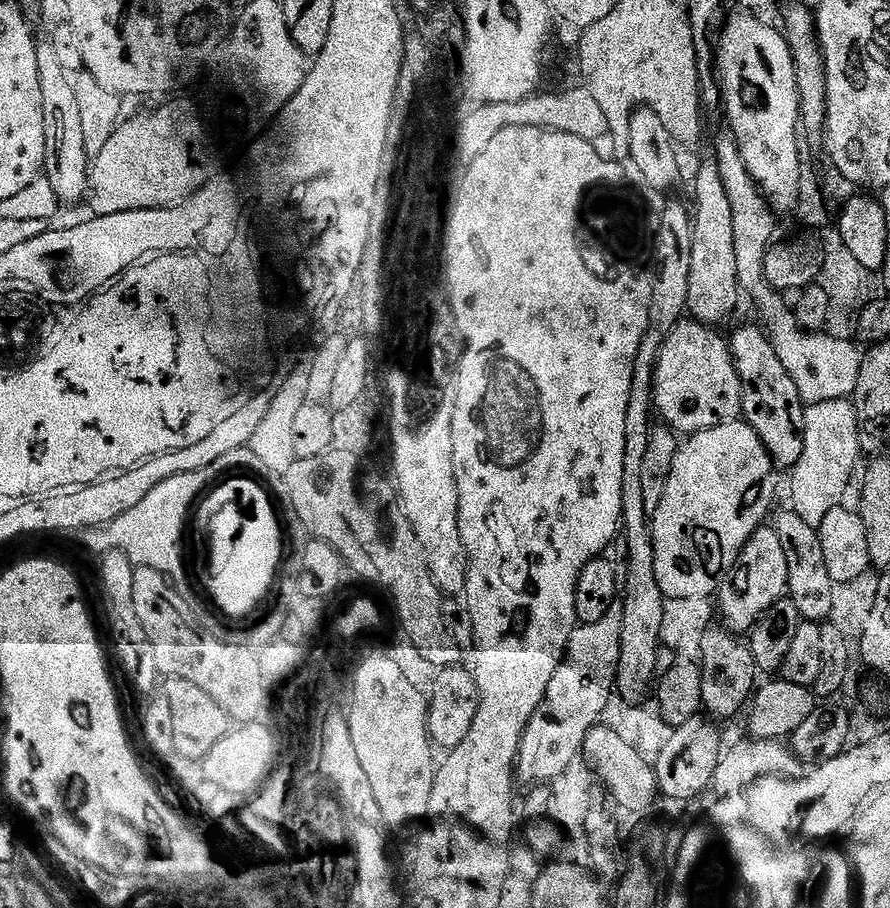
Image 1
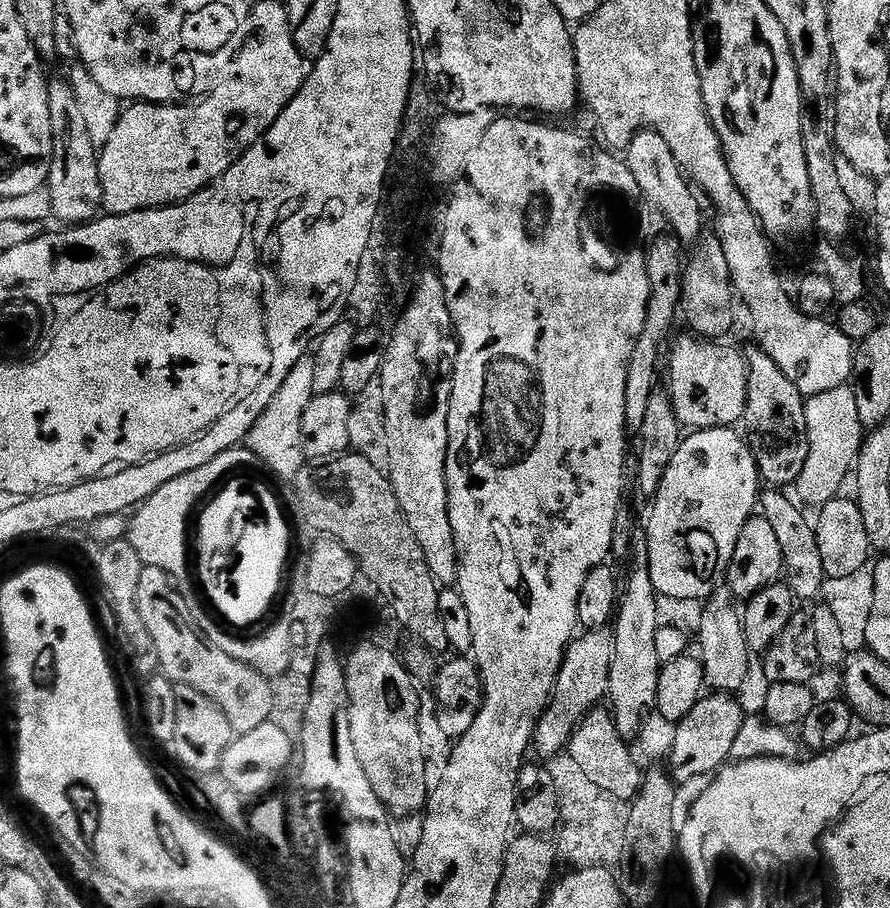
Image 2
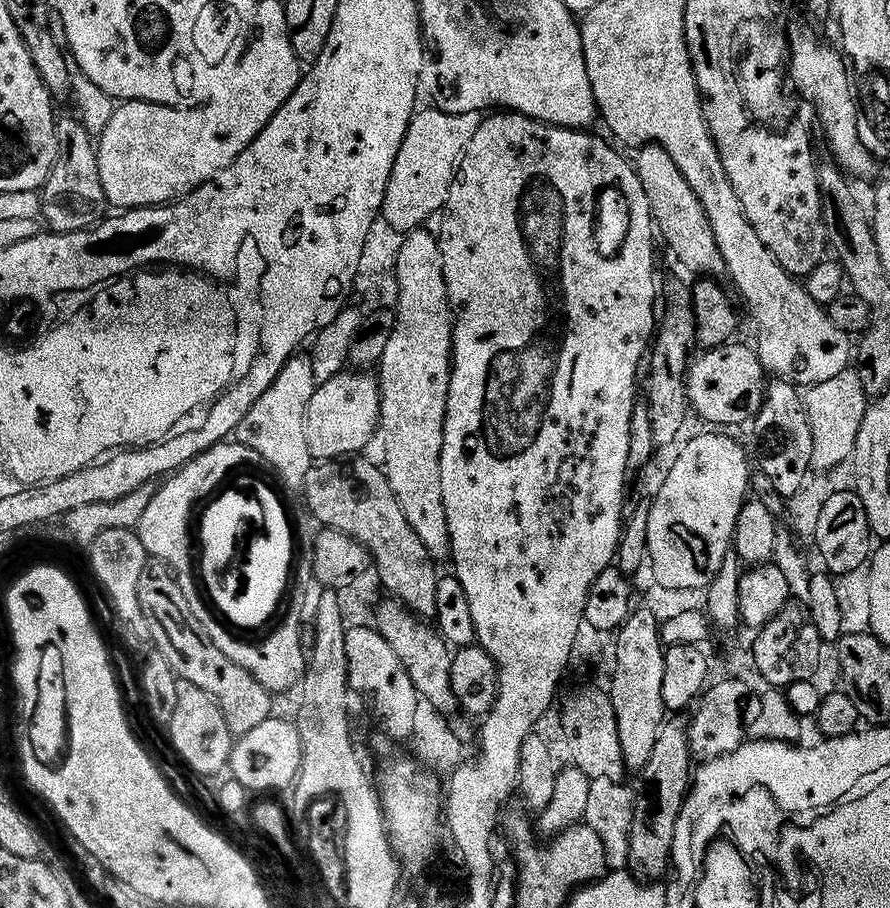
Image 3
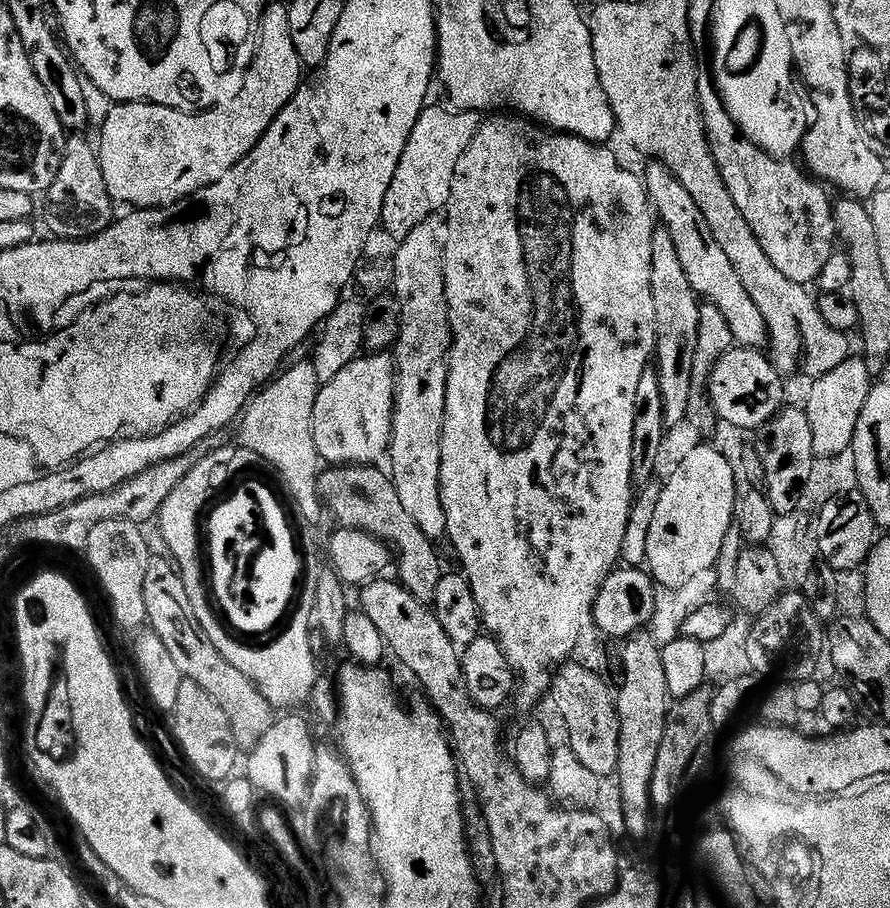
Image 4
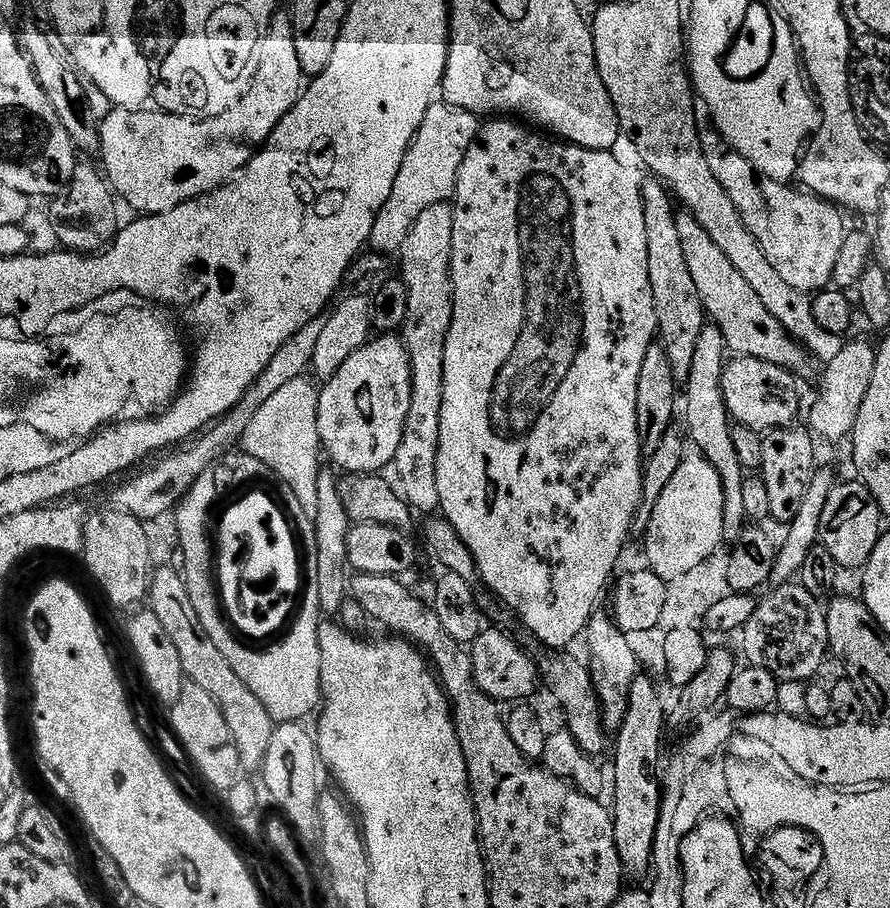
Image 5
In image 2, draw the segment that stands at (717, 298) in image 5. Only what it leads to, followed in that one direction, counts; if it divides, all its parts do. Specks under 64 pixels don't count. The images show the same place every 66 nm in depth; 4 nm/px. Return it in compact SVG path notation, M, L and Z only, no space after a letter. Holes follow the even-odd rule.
M651 130L636 133L636 136L632 139L630 146L626 150L626 163L630 174L634 174L636 185L644 191L644 200L647 203L652 203L664 215L665 222L672 227L669 228L671 235L676 236L680 240L680 243L685 246L695 245L705 231L705 229L703 230L704 212L700 209L701 197L694 191L693 185L690 183L684 169L681 168L678 161L674 158L674 150L670 150L666 138L662 138L662 134Z

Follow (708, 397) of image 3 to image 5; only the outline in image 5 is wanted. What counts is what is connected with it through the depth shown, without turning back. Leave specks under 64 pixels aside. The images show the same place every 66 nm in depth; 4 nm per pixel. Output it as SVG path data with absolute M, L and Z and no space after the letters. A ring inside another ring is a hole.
M736 356L724 365L722 374L722 394L726 398L728 415L737 424L745 424L750 430L767 434L773 428L787 428L797 423L796 415L800 412L800 392L796 389L797 377L785 368L774 366L770 362L762 362L758 358Z

